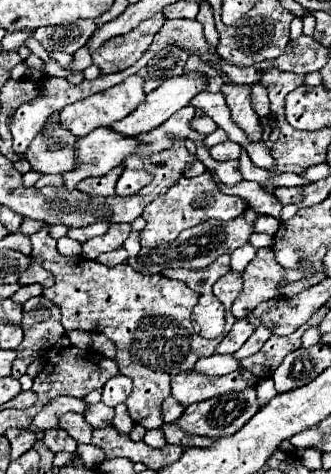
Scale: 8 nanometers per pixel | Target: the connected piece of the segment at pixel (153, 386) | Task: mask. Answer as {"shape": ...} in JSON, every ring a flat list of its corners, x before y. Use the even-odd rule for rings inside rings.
{"shape":[[47,225,39,233,31,235,31,243,31,257,41,259,43,267,54,276,53,287,45,288,42,296,59,305,65,331,79,329,105,333,117,349,115,361,119,373,131,377,133,381,133,391,125,401,131,419,147,429,161,427,161,403,171,395,169,383,173,375,191,371,201,357,213,355,215,347,231,331,235,323,235,317,231,315,231,305,243,287,241,273,229,271,215,283,215,295,225,305,227,327,219,337,203,339,199,335,193,335,193,325,189,317,197,303,197,295,185,283,163,279,161,275,137,273,131,265,117,265,113,269,107,269,99,261,83,259,81,255,63,257,55,247,55,239,49,237]]}

